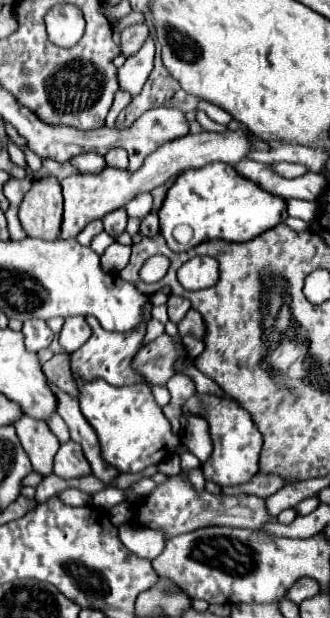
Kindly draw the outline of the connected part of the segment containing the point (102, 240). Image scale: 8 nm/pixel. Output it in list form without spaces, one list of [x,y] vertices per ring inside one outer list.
[[[103,231],[103,233],[99,233],[99,235],[91,241],[91,249],[93,249],[95,253],[99,253],[99,255],[101,255],[101,253],[111,245],[111,243],[115,243],[115,239]]]

